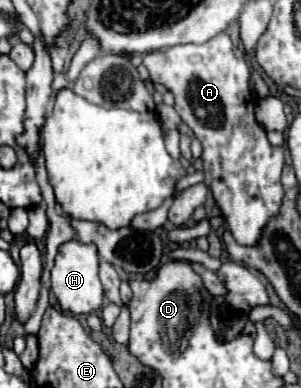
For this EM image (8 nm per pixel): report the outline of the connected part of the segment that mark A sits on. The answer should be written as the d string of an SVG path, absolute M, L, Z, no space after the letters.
M226 32L204 44L180 44L144 56L150 78L164 84L176 98L176 112L202 142L204 182L216 198L234 240L244 246L258 242L266 222L280 210L284 196L280 174L284 150L270 146L266 130L254 118L254 92L250 88L250 66L234 56Z

